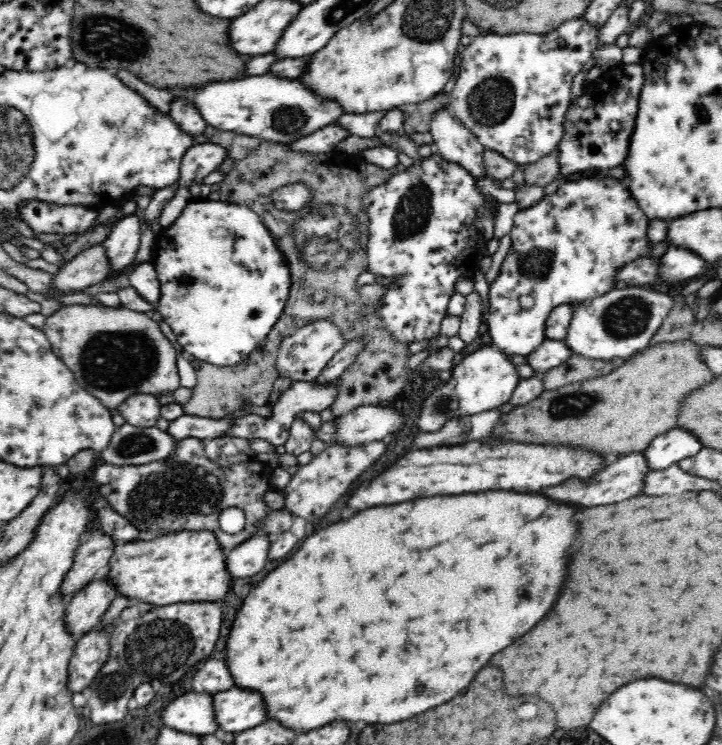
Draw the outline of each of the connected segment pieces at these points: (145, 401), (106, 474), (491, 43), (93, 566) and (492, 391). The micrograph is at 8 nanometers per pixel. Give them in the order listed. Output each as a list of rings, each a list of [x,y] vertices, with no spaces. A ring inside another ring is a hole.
[[[138,393],[129,396],[117,406],[117,410],[126,423],[140,428],[150,428],[161,418],[161,406],[159,396]]]
[[[186,436],[177,441],[175,451],[166,462],[152,462],[144,465],[110,465],[98,463],[94,467],[94,486],[98,496],[108,499],[113,510],[125,516],[130,523],[134,522],[140,531],[168,534],[176,531],[209,531],[215,534],[224,550],[232,550],[240,542],[250,536],[259,534],[266,515],[272,511],[266,501],[265,494],[276,489],[274,482],[275,468],[268,459],[251,459],[246,463],[230,466],[216,465],[207,457],[203,439]],[[227,508],[238,508],[244,512],[245,528],[234,534],[228,534],[220,529],[219,514]]]
[[[584,16],[565,21],[546,34],[510,33],[509,35],[479,34],[471,44],[461,49],[459,77],[451,92],[450,107],[455,118],[462,122],[487,149],[495,150],[516,164],[536,162],[550,154],[562,140],[567,110],[570,104],[572,78],[582,65],[592,59],[598,48],[599,28]]]
[[[97,529],[86,544],[80,545],[74,556],[74,566],[66,574],[66,580],[60,587],[64,595],[74,597],[80,588],[98,576],[96,572],[100,568],[108,566],[112,554],[114,554],[114,548],[118,546],[118,544],[114,544],[112,538],[111,534]]]
[[[484,345],[466,356],[460,356],[450,372],[436,379],[434,392],[422,403],[418,426],[422,432],[436,432],[452,416],[478,414],[506,404],[516,385],[522,380],[517,373],[517,365],[498,347]]]

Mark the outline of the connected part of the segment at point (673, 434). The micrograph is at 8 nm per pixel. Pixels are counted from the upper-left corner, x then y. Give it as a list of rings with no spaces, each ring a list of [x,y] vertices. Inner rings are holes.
[[[674,428],[656,436],[643,455],[652,471],[662,471],[674,463],[679,464],[682,460],[697,455],[702,447],[704,446],[697,436],[692,436],[688,430]]]

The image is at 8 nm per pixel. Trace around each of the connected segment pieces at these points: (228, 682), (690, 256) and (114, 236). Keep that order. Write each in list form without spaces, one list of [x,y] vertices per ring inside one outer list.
[[[224,658],[218,660],[206,660],[199,665],[200,670],[192,678],[192,690],[194,692],[208,692],[215,695],[234,688],[234,680],[230,676],[230,668]]]
[[[669,246],[666,254],[661,257],[659,276],[663,278],[663,284],[659,289],[667,289],[674,282],[688,280],[698,275],[704,275],[706,261],[702,260],[696,252],[678,246]]]
[[[136,214],[123,215],[114,224],[108,238],[103,242],[108,259],[112,263],[109,275],[128,269],[136,259],[141,241],[141,217]]]

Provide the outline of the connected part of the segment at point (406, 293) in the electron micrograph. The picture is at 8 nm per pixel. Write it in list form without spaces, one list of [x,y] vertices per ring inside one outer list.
[[[435,143],[431,146],[432,154],[428,157],[419,158],[417,160],[412,160],[413,163],[409,167],[396,167],[396,172],[384,182],[384,184],[378,184],[378,186],[372,186],[368,188],[366,192],[362,192],[360,196],[360,205],[364,206],[364,210],[368,210],[368,236],[366,238],[366,253],[367,262],[366,270],[376,276],[382,278],[391,278],[391,282],[388,283],[385,288],[385,293],[381,298],[374,304],[378,315],[380,315],[380,321],[382,325],[386,327],[386,331],[394,337],[396,343],[402,343],[408,346],[412,342],[420,342],[423,340],[432,341],[440,334],[440,323],[447,316],[448,302],[452,295],[456,293],[456,283],[461,280],[466,280],[471,278],[472,274],[479,270],[480,261],[488,256],[487,244],[484,242],[484,238],[478,232],[478,220],[490,214],[492,218],[495,217],[497,213],[497,206],[500,204],[495,198],[489,194],[485,194],[478,189],[477,178],[462,172],[458,163],[454,163],[441,154],[441,152],[436,148]]]

